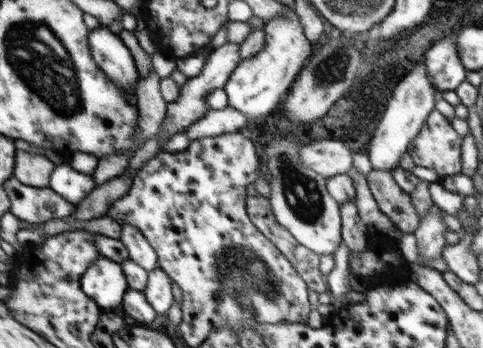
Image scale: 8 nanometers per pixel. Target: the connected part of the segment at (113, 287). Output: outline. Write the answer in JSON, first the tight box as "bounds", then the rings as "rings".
{"bounds":[81,257,129,311],"rings":[[[97,257],[82,275],[81,288],[99,309],[119,311],[129,284],[121,264]]]}

